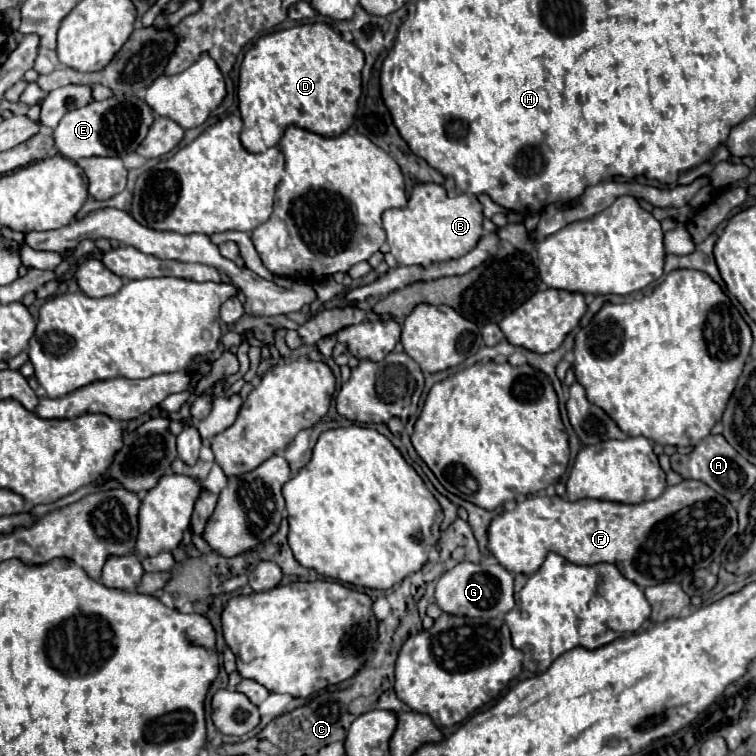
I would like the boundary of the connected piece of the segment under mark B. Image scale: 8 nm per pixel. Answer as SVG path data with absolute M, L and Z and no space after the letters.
M417 184L411 192L409 204L405 208L399 210L387 210L383 212L383 228L387 232L387 244L391 246L391 254L385 254L385 262L389 266L397 266L397 262L401 266L411 266L411 264L419 264L419 266L429 266L435 262L443 262L443 260L453 260L459 256L465 256L467 252L471 252L477 242L483 236L483 206L479 204L479 200L475 196L447 196L445 188L439 184Z

